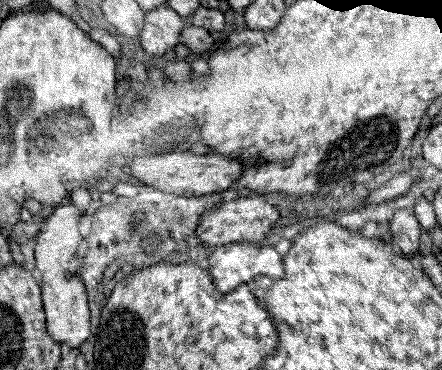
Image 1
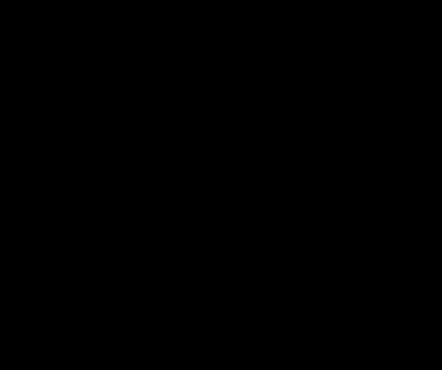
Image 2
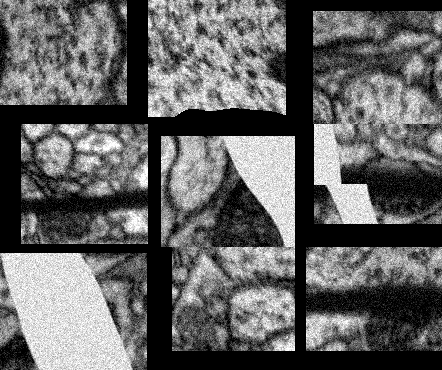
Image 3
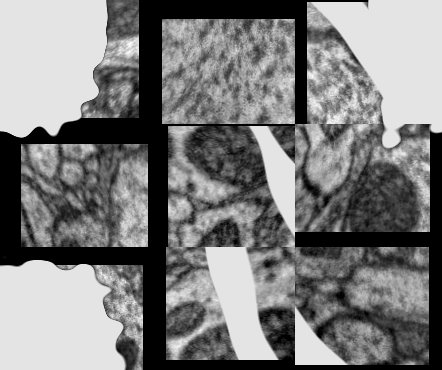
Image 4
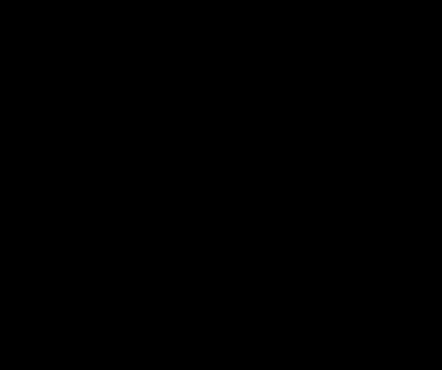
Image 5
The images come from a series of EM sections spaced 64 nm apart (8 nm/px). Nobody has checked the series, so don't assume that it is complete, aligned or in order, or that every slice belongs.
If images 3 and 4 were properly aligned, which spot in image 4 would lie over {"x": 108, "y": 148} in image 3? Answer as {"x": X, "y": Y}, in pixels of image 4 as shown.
{"x": 90, "y": 153}

